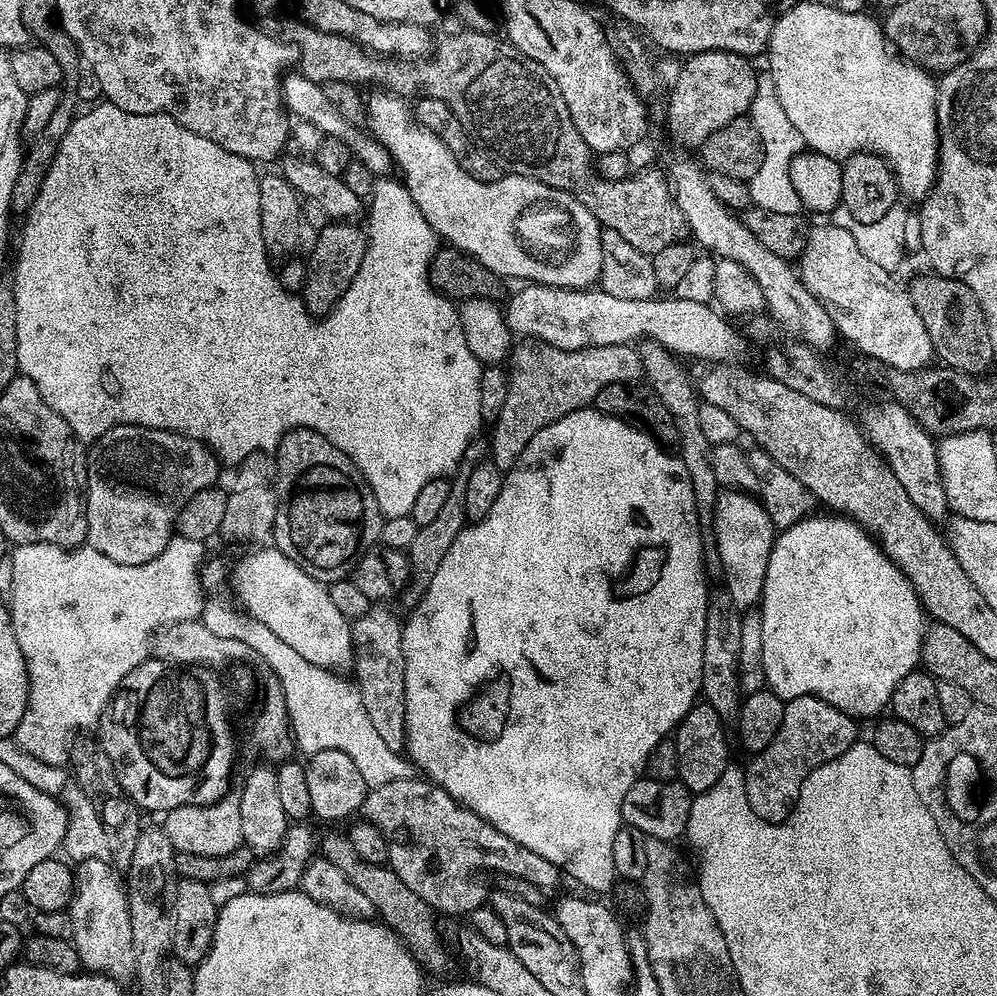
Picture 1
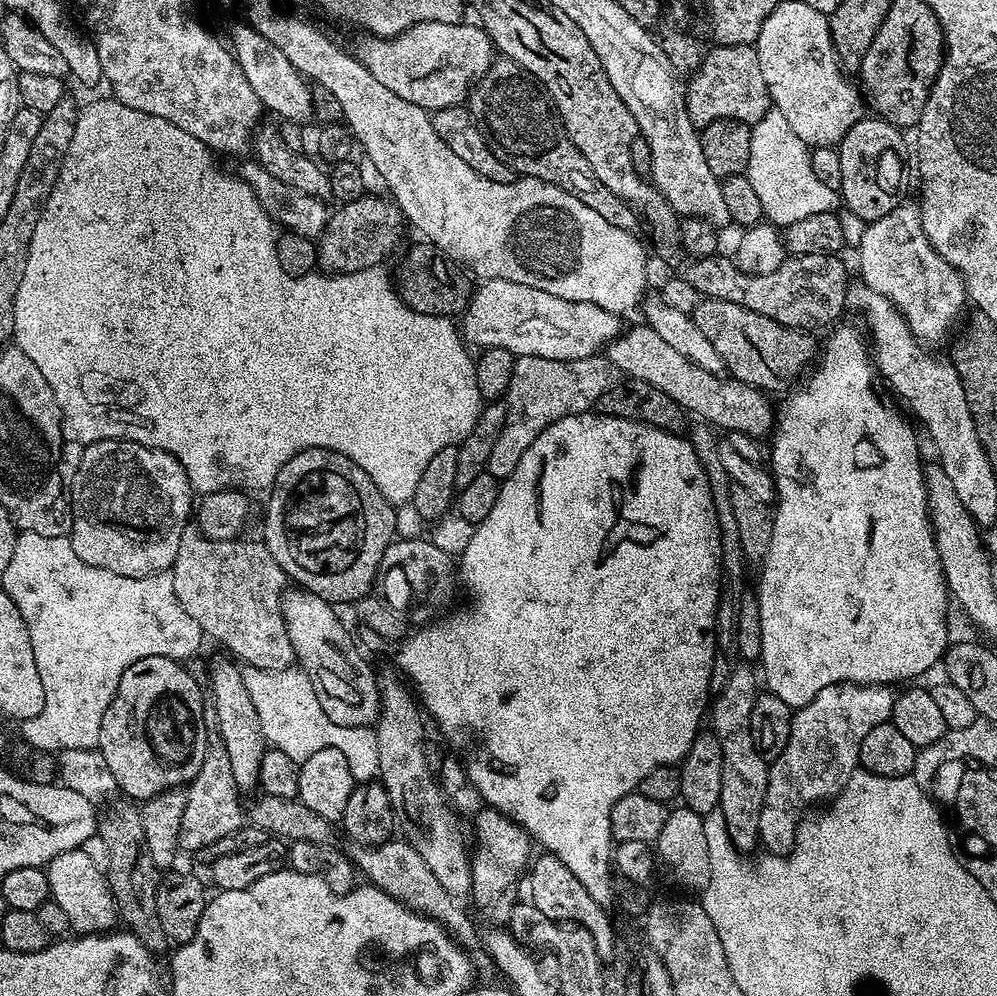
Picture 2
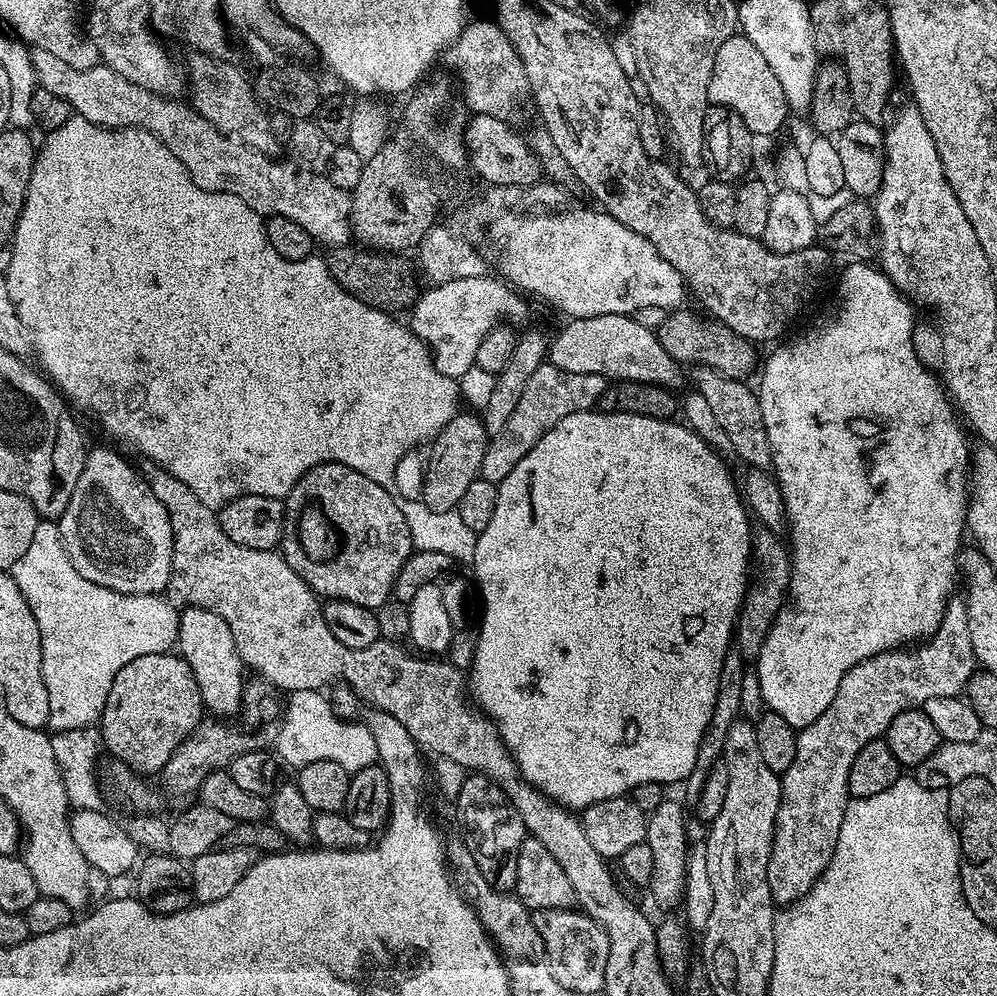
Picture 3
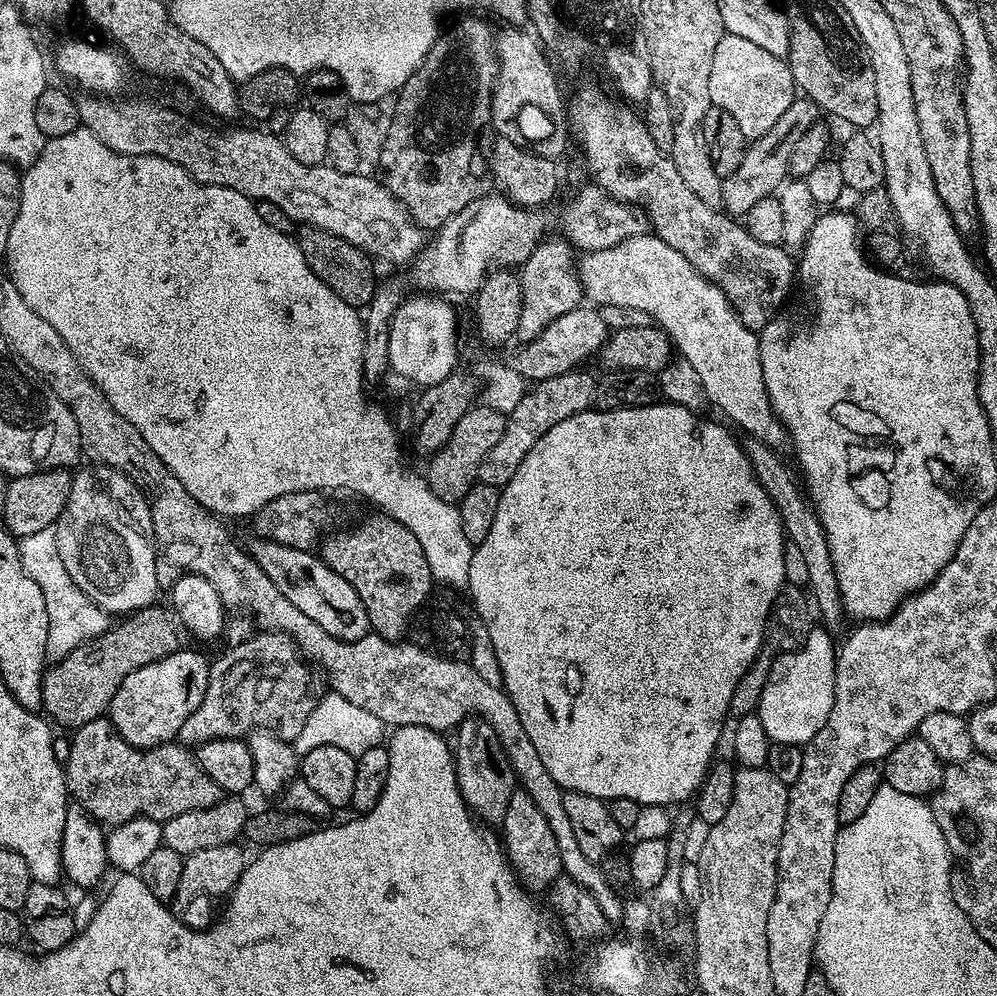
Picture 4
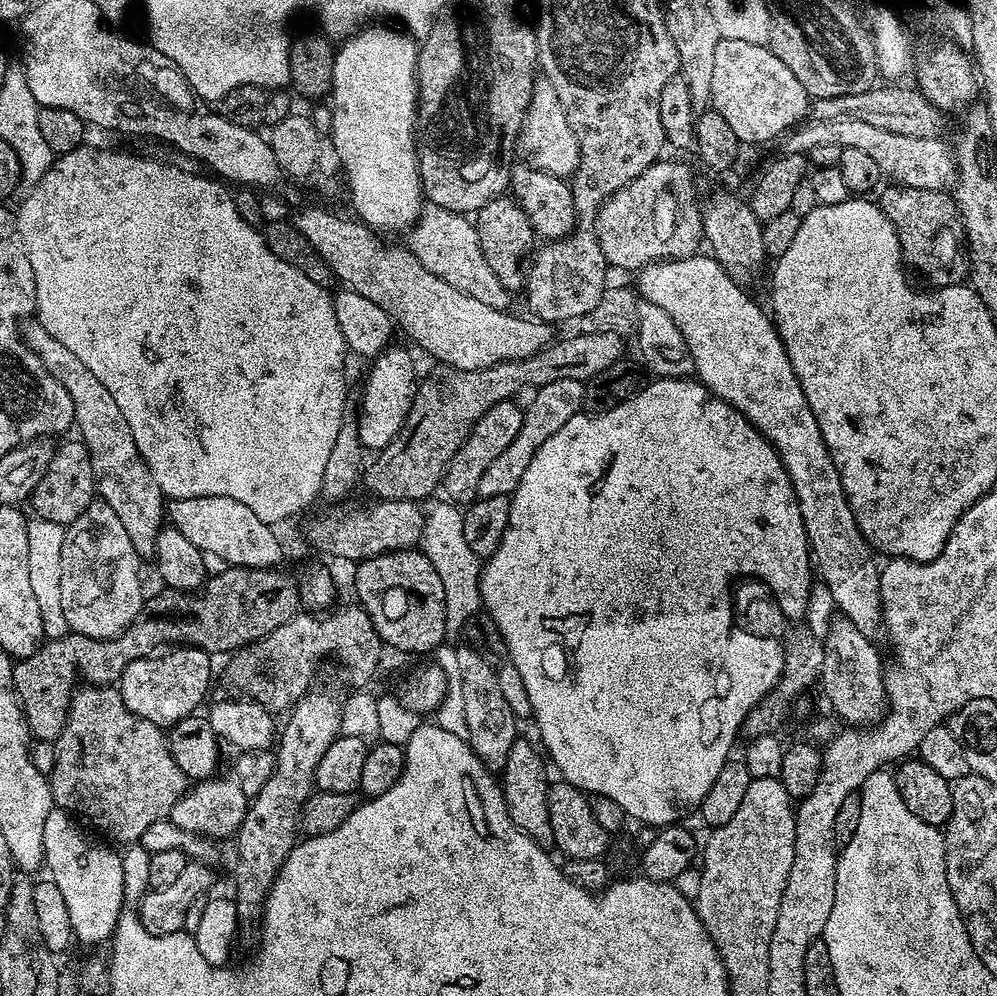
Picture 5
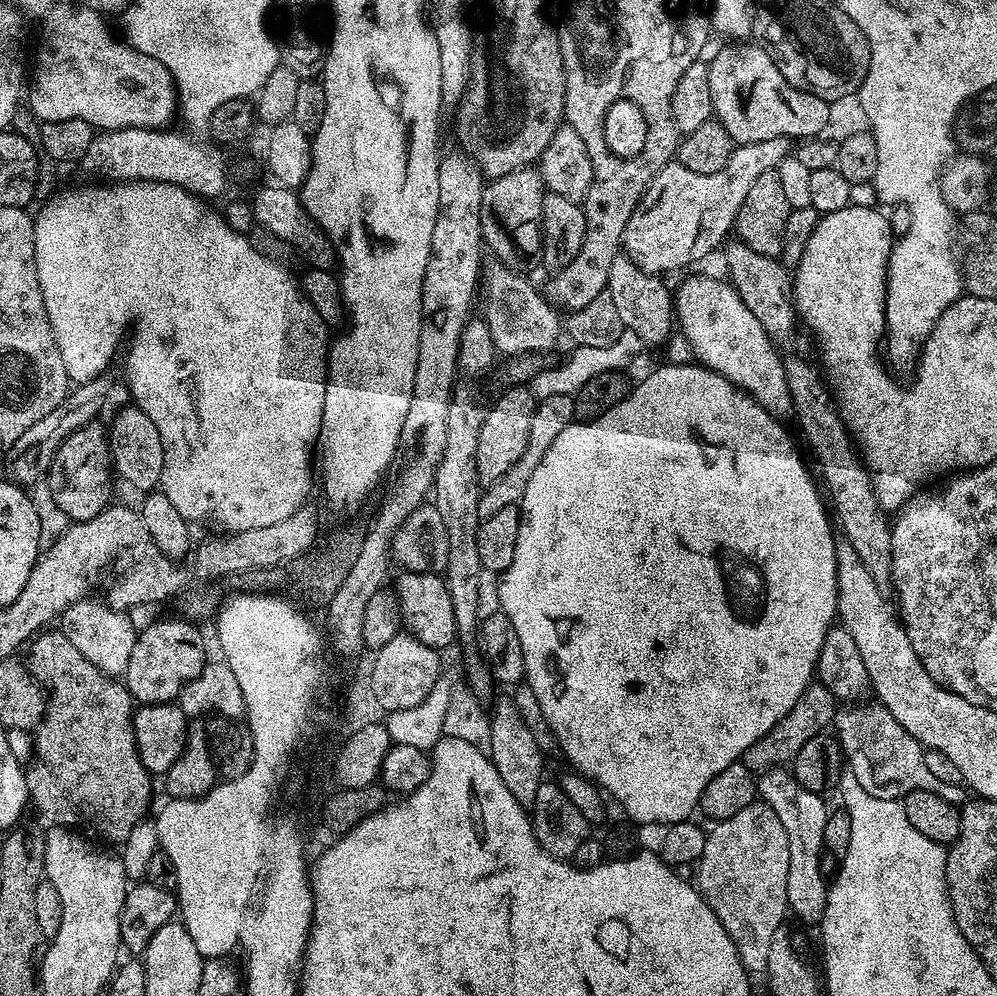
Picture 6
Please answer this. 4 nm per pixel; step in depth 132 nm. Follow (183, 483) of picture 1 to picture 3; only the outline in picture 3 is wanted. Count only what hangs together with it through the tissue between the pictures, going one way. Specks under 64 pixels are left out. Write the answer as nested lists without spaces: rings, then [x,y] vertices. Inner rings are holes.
[[[96,448],[93,452],[91,449],[85,455],[78,486],[70,494],[70,506],[60,515],[58,527],[66,554],[82,578],[90,578],[90,582],[122,594],[160,594],[167,589],[172,573],[172,527],[166,506],[150,490],[145,473],[143,476],[114,449]]]

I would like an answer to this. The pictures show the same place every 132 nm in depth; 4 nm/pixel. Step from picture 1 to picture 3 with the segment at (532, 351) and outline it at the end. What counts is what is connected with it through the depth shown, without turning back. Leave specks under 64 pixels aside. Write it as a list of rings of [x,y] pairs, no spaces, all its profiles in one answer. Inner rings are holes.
[[[547,362],[534,370],[530,382],[526,382],[526,390],[522,390],[522,399],[514,414],[502,426],[497,436],[488,441],[488,449],[484,451],[479,479],[499,485],[530,454],[530,450],[547,434],[551,428],[558,426],[562,418],[570,418],[570,414],[587,412],[595,409],[600,403],[602,394],[608,388],[609,381],[598,374],[570,374],[570,370],[558,370],[558,366]]]

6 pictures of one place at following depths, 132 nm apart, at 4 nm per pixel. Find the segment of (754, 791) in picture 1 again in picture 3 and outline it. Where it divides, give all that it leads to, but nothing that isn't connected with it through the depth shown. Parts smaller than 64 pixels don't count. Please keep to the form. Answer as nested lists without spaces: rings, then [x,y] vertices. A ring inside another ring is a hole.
[[[952,598],[948,601],[948,610],[935,634],[915,646],[905,646],[899,650],[883,652],[869,660],[858,662],[842,678],[834,702],[810,722],[810,726],[799,729],[794,750],[794,762],[790,770],[780,776],[780,805],[778,818],[774,826],[772,853],[768,863],[768,881],[773,901],[777,905],[787,906],[796,903],[812,889],[821,874],[826,870],[834,850],[838,846],[838,830],[842,830],[842,818],[848,808],[848,779],[850,766],[858,758],[858,750],[866,742],[879,740],[887,733],[890,722],[907,708],[918,708],[930,698],[959,696],[967,689],[968,679],[977,671],[976,655],[970,646],[970,626],[966,622],[966,606],[963,599]]]

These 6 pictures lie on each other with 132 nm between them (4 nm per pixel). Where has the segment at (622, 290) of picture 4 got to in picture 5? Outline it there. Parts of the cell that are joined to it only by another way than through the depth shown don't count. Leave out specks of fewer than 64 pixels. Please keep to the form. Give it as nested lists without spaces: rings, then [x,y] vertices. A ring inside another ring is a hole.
[[[708,254],[688,256],[685,260],[660,260],[656,264],[647,264],[639,269],[637,276],[640,277],[637,278],[635,287],[639,295],[647,303],[662,306],[662,310],[666,310],[666,314],[674,318],[674,326],[682,330],[682,338],[686,338],[686,346],[690,346],[690,354],[694,358],[695,375],[699,383],[709,388],[719,400],[737,408],[774,446],[778,458],[784,463],[790,486],[796,495],[798,510],[806,526],[810,555],[819,579],[824,580],[830,588],[837,613],[854,622],[854,626],[863,636],[875,637],[876,628],[878,632],[882,624],[884,608],[880,604],[880,568],[872,561],[874,549],[860,532],[854,510],[844,494],[838,470],[830,458],[814,414],[802,394],[800,383],[790,366],[790,358],[784,349],[784,341],[777,334],[771,315],[765,309],[763,312],[740,289],[743,287],[732,279],[732,275]]]

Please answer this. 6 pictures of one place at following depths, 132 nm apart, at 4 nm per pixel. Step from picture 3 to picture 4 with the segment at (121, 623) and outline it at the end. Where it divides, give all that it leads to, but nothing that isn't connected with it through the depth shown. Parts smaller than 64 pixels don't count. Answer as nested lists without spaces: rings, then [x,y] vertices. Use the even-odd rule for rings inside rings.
[[[55,527],[46,530],[37,530],[35,534],[26,534],[19,537],[20,557],[22,566],[34,582],[42,590],[42,598],[46,598],[46,618],[48,619],[48,654],[53,661],[70,654],[87,640],[101,636],[110,627],[109,613],[99,608],[93,600],[78,586],[74,586],[74,578],[66,574],[66,566],[62,566],[62,554],[58,554],[58,538]]]

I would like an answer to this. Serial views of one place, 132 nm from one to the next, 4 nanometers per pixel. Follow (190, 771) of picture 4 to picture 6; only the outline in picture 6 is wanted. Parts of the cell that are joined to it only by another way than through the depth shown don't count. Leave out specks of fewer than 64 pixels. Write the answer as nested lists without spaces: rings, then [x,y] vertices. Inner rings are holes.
[[[44,630],[39,633],[27,645],[26,667],[32,677],[36,679],[37,684],[46,689],[46,707],[44,716],[40,723],[34,729],[36,741],[32,744],[32,765],[27,765],[26,775],[28,778],[28,794],[31,803],[36,804],[36,808],[45,816],[46,819],[52,820],[56,826],[80,826],[76,824],[85,824],[88,828],[93,828],[98,835],[104,840],[113,840],[116,846],[123,845],[126,838],[130,838],[130,830],[134,830],[134,826],[138,821],[145,819],[149,815],[148,807],[152,804],[152,780],[153,773],[146,770],[146,766],[142,766],[142,758],[138,758],[138,750],[136,749],[136,739],[134,738],[134,730],[132,729],[132,713],[134,711],[134,701],[132,695],[128,693],[127,687],[119,679],[107,676],[105,672],[100,672],[98,666],[94,666],[94,662],[86,659],[75,647],[74,642],[70,642],[70,638],[66,638],[63,631],[48,632],[52,630]]]

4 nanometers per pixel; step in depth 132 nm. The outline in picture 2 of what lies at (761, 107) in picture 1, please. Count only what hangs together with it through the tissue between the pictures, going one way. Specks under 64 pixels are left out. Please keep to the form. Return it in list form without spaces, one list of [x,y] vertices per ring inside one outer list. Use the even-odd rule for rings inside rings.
[[[774,106],[757,124],[751,125],[750,162],[746,175],[758,193],[765,217],[777,226],[787,226],[810,218],[810,214],[836,212],[841,207],[841,194],[828,188],[818,174],[814,174],[810,145],[790,127],[785,116]]]

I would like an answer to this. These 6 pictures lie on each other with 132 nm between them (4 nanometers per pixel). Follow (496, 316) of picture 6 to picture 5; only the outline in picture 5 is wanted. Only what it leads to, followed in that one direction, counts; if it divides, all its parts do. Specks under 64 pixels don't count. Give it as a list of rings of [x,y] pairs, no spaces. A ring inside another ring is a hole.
[[[431,202],[423,205],[420,218],[407,233],[406,246],[438,278],[450,282],[462,294],[470,294],[470,298],[478,298],[478,302],[486,302],[486,306],[507,309],[510,293],[498,282],[498,274],[490,270],[490,262],[486,262],[486,254],[482,252],[482,242],[478,242],[478,230],[475,223],[463,212],[451,212]]]

